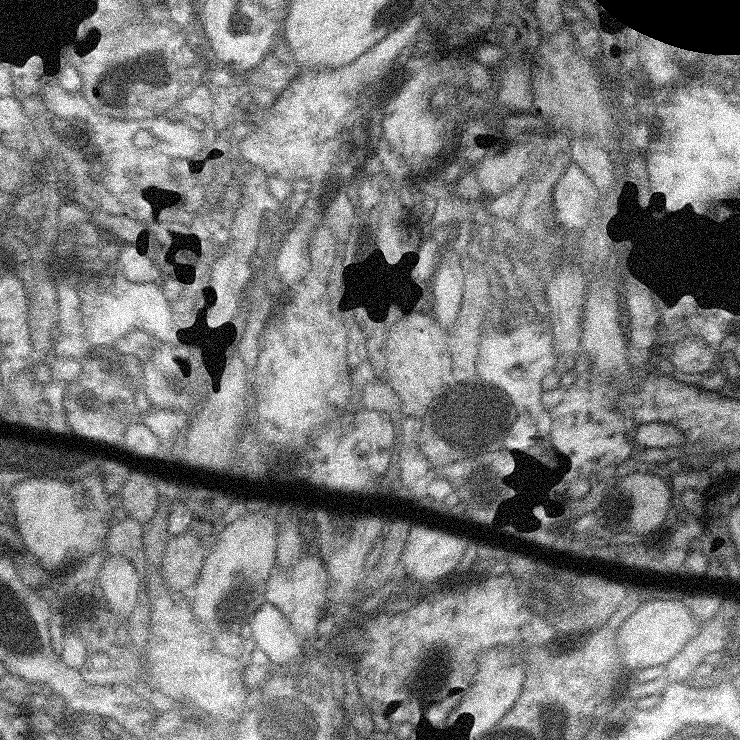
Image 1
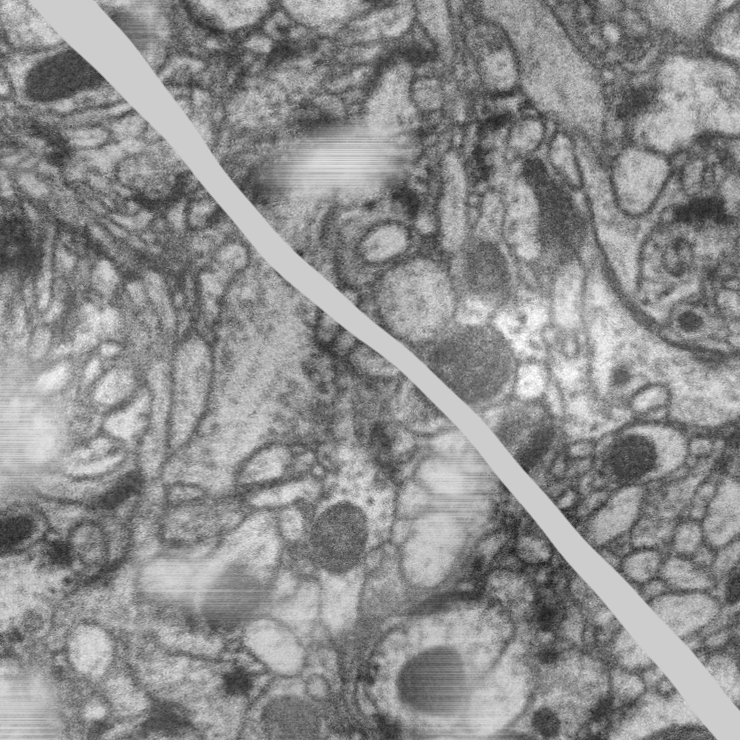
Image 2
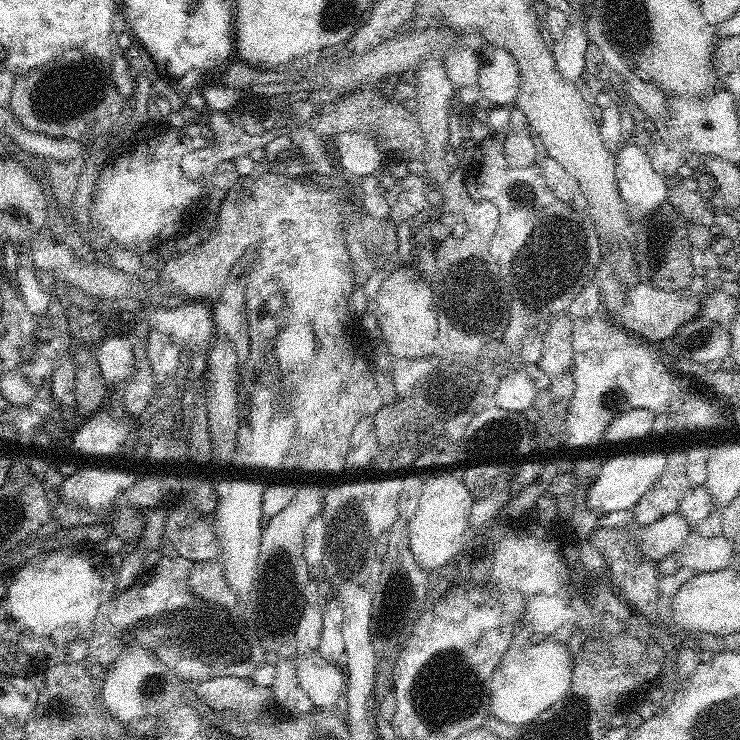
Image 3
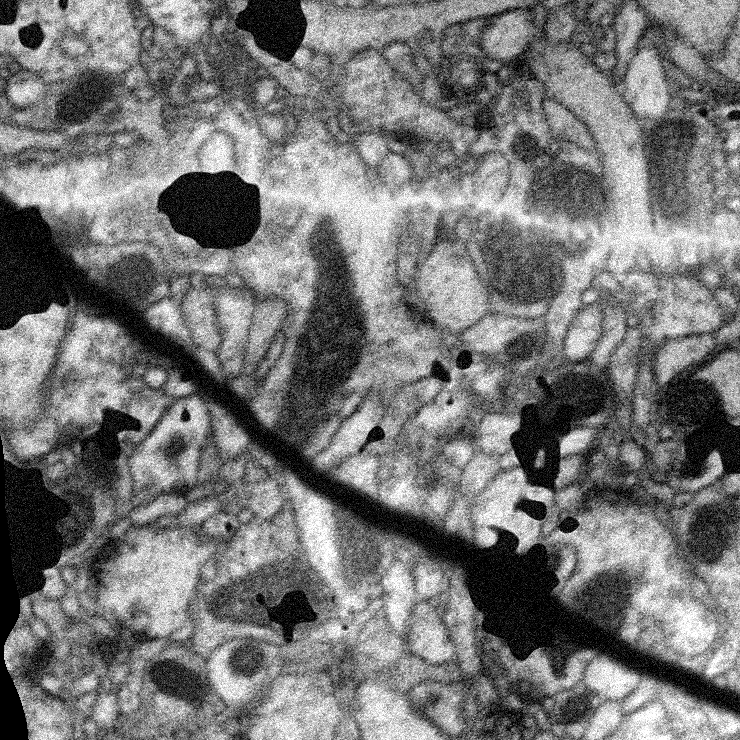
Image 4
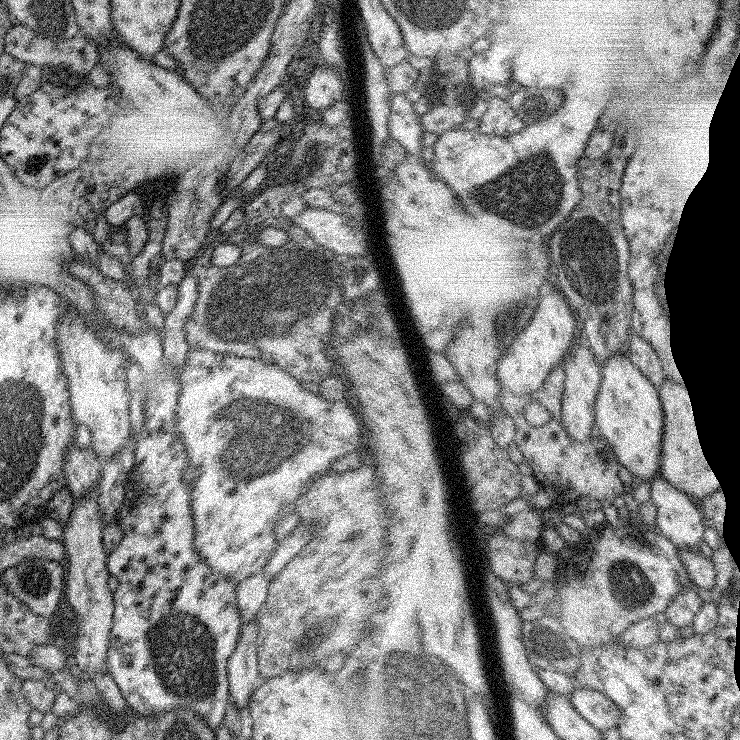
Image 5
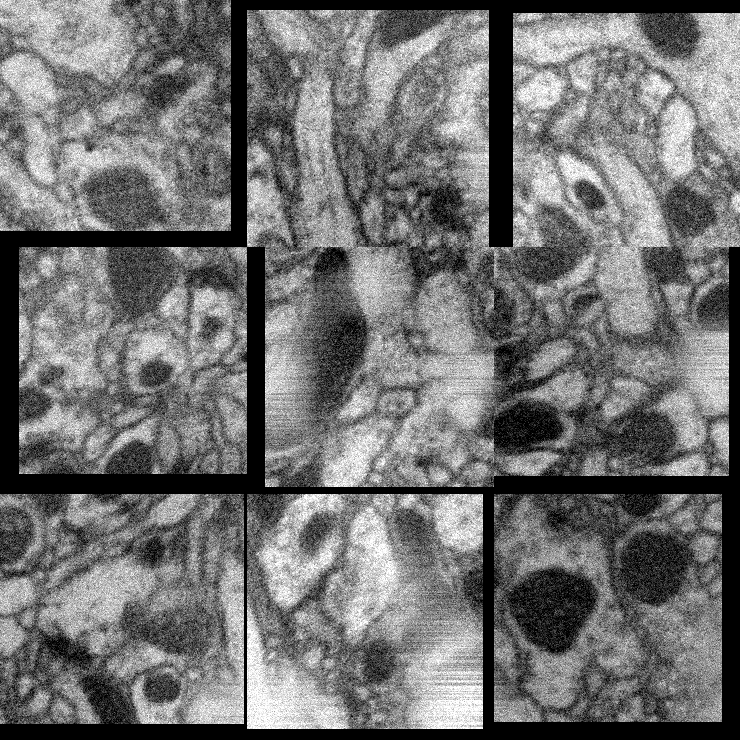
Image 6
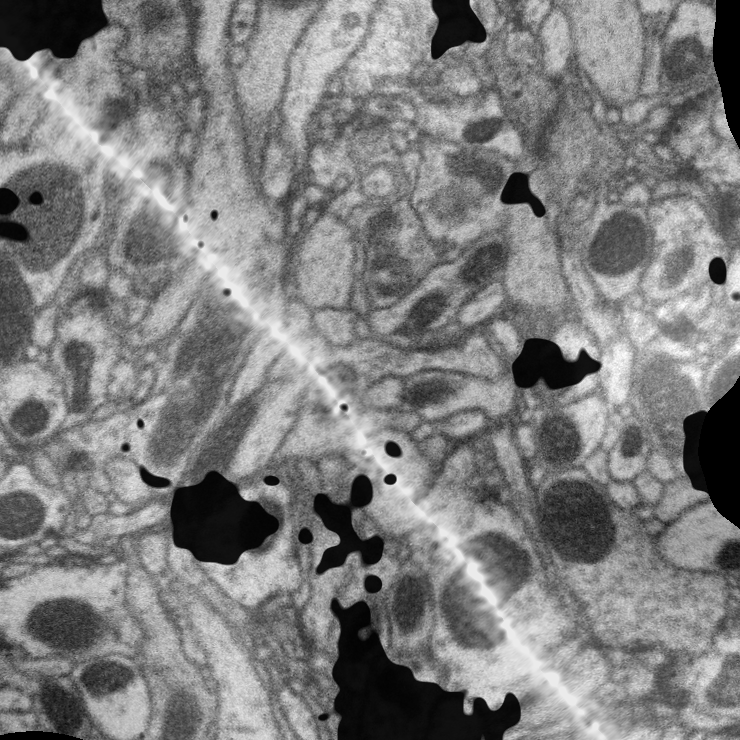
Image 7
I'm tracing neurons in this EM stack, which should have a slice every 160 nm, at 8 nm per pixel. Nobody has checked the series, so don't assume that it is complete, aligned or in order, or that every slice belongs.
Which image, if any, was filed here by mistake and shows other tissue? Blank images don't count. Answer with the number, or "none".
5

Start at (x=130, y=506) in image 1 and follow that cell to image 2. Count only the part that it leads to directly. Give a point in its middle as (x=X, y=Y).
(x=86, y=542)

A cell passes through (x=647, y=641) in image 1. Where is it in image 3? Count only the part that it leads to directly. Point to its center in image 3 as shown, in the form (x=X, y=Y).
(x=721, y=604)

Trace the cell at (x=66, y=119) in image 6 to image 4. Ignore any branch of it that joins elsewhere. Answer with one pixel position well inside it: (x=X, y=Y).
(x=11, y=140)

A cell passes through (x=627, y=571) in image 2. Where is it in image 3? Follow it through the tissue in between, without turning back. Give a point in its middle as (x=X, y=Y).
(x=657, y=541)

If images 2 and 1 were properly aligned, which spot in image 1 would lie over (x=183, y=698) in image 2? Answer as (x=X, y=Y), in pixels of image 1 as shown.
(x=197, y=682)

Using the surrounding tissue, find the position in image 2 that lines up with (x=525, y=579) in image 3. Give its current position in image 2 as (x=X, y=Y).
(x=511, y=605)

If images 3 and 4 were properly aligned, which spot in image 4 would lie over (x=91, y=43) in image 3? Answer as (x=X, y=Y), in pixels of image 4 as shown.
(x=108, y=44)

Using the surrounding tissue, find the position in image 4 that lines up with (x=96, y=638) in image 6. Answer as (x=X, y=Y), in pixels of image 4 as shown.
(x=166, y=623)

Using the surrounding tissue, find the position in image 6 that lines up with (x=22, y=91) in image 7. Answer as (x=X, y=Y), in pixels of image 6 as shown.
(x=97, y=103)

